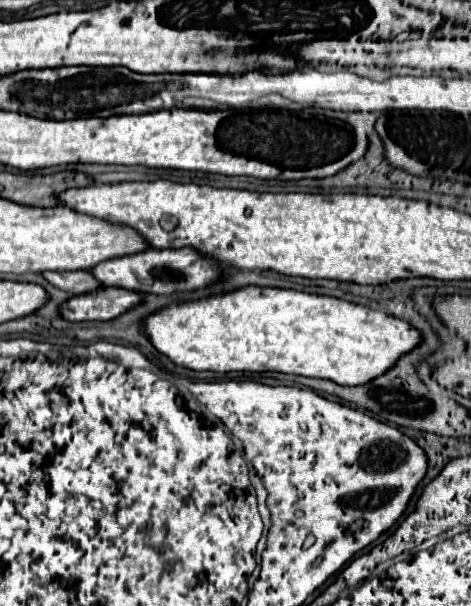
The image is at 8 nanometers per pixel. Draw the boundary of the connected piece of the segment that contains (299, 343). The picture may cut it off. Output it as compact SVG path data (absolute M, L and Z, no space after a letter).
M243 287L239 291L215 295L201 301L169 305L145 321L145 333L149 335L151 343L175 365L193 371L277 371L329 379L337 385L347 387L365 385L385 375L405 353L413 351L423 341L419 329L383 311L375 311L371 307L355 305L335 297L273 287Z

